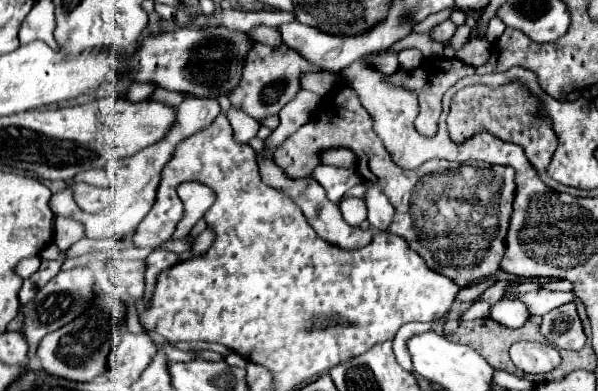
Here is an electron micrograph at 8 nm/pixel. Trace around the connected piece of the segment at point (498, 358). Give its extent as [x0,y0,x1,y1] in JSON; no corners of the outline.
[443,315,539,373]

